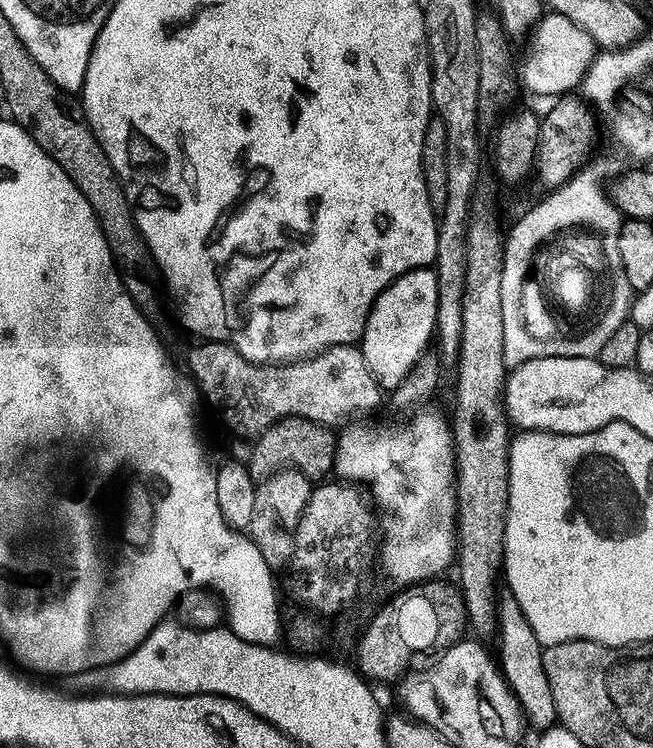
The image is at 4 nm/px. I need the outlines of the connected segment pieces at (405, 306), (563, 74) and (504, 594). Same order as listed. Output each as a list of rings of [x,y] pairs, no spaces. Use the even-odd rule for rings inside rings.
[[[428,266],[403,272],[374,301],[358,347],[381,389],[394,390],[412,375],[412,369],[425,355],[424,347],[433,339],[437,306],[438,282],[435,271]]]
[[[554,11],[541,15],[535,21],[531,32],[532,37],[528,40],[528,60],[522,61],[521,64],[519,61],[518,80],[520,76],[521,82],[540,96],[556,98],[561,94],[571,93],[568,91],[579,80],[581,83],[594,59],[594,41],[590,34],[579,28],[570,18]]]
[[[507,590],[501,591],[496,601],[495,640],[494,652],[502,667],[505,683],[519,701],[527,723],[531,727],[533,725],[538,728],[537,730],[551,727],[556,720],[556,707],[553,695],[550,693],[549,679],[546,678],[542,645],[540,639],[534,634],[534,630],[530,630],[530,622],[526,622],[522,608],[518,606],[512,593]]]

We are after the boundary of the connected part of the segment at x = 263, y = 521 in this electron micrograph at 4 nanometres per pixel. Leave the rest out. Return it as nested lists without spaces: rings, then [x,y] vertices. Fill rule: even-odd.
[[[291,466],[269,473],[267,478],[261,479],[256,485],[254,515],[250,518],[246,532],[252,537],[254,546],[262,550],[262,558],[266,558],[266,562],[274,570],[287,567],[289,558],[293,556],[298,522],[313,487],[313,481],[308,476]]]

